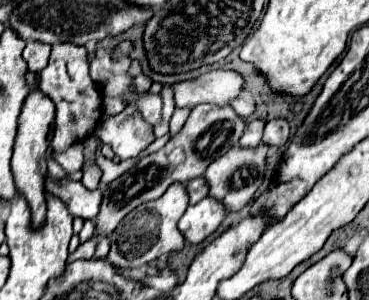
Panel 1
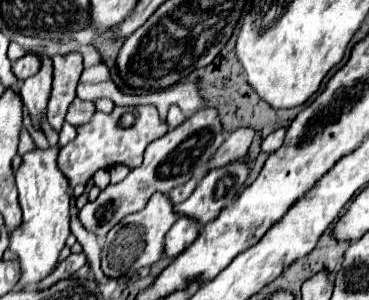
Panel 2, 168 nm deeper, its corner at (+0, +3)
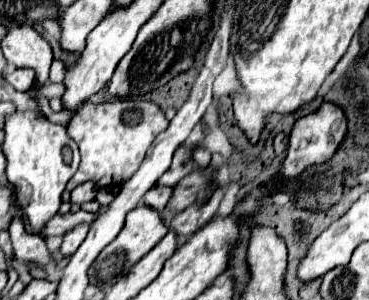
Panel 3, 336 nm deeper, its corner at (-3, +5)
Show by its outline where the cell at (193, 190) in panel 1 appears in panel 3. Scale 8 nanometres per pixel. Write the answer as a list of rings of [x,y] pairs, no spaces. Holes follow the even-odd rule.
[[[155,184],[155,186],[145,194],[143,200],[145,200],[147,206],[151,206],[151,208],[163,212],[165,206],[167,206],[167,202],[171,200],[171,196],[173,196],[173,188],[165,188],[165,186]]]

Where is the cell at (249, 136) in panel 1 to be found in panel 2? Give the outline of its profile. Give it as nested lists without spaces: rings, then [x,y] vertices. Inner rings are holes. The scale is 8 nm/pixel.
[[[238,128],[236,132],[232,132],[220,146],[220,150],[216,150],[216,154],[212,156],[212,162],[208,164],[208,170],[212,168],[222,168],[228,166],[240,158],[246,156],[248,146],[252,142],[254,130],[252,128]]]

